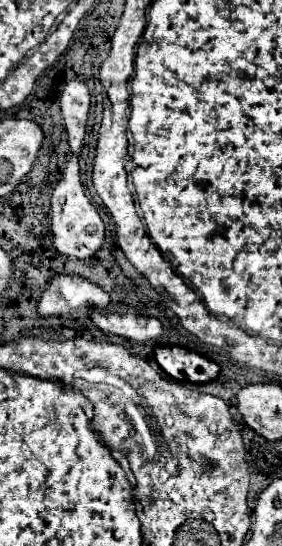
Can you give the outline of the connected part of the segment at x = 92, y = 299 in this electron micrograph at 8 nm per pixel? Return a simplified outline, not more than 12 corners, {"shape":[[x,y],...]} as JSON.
{"shape":[[55,275],[39,299],[39,315],[107,309],[95,283]]}

